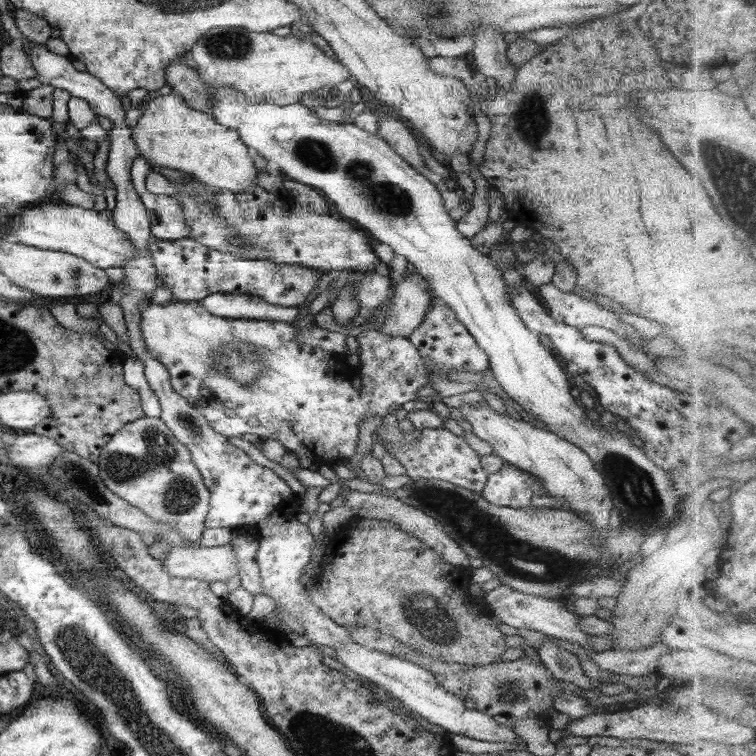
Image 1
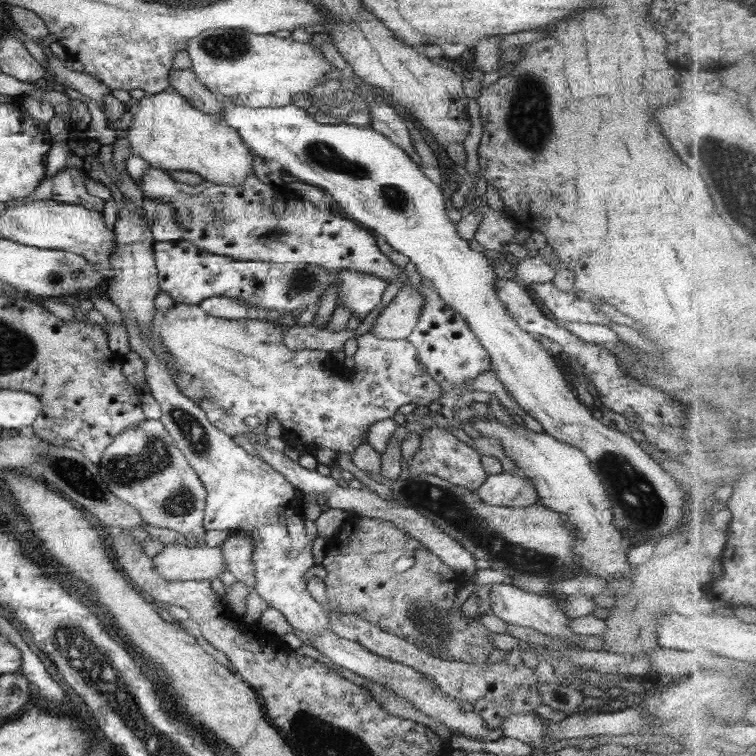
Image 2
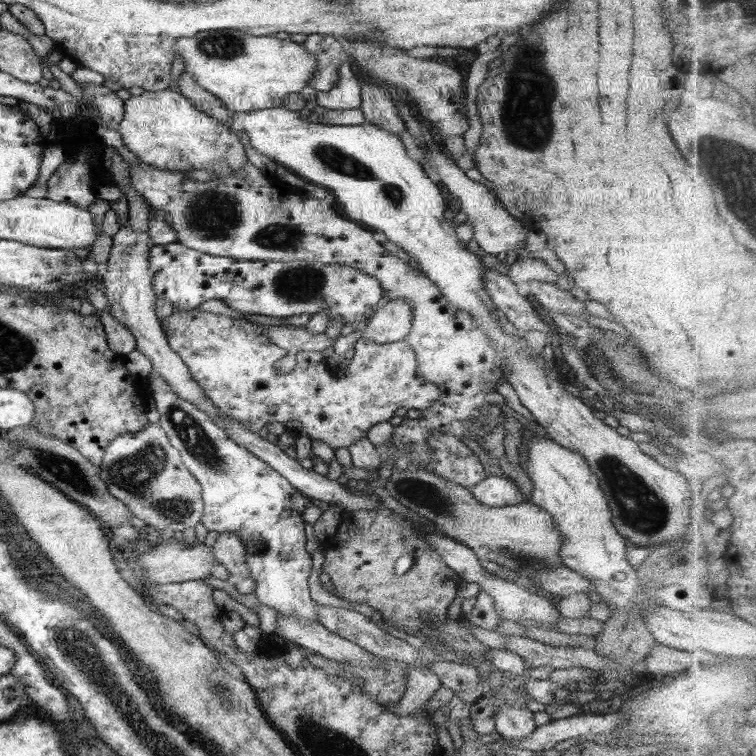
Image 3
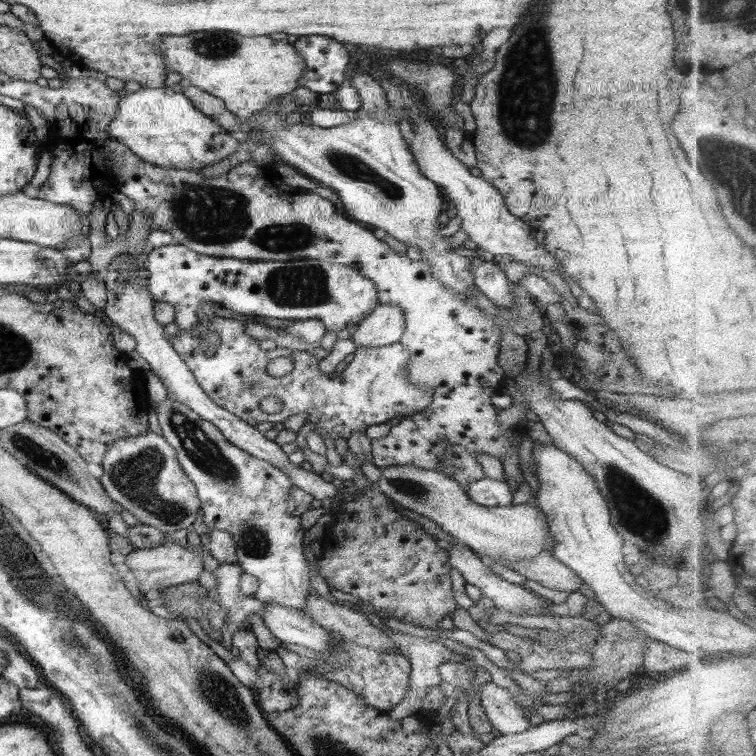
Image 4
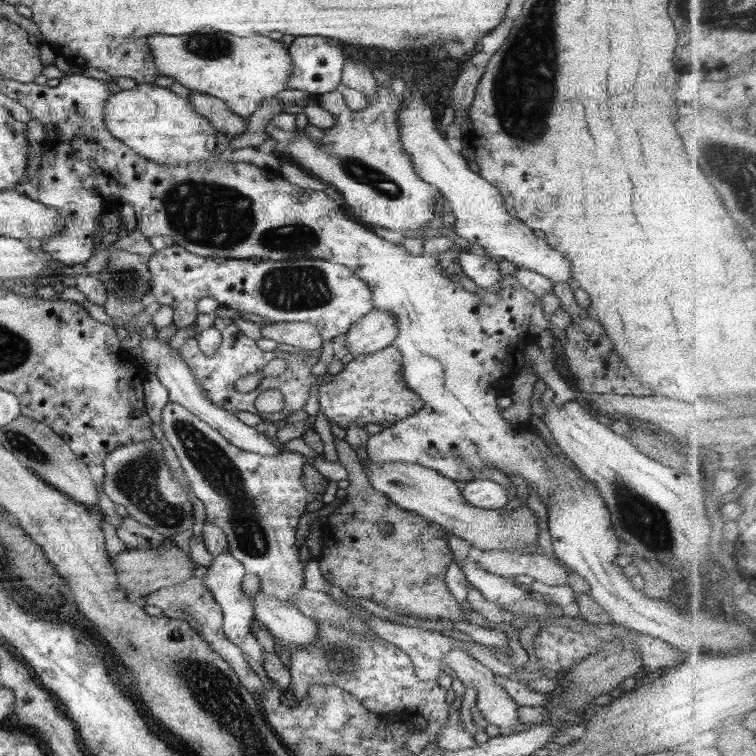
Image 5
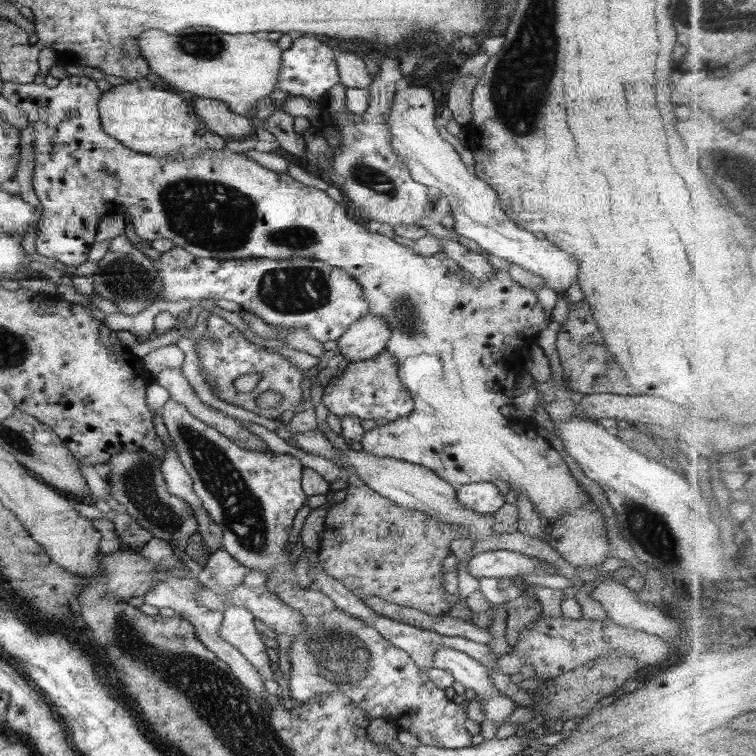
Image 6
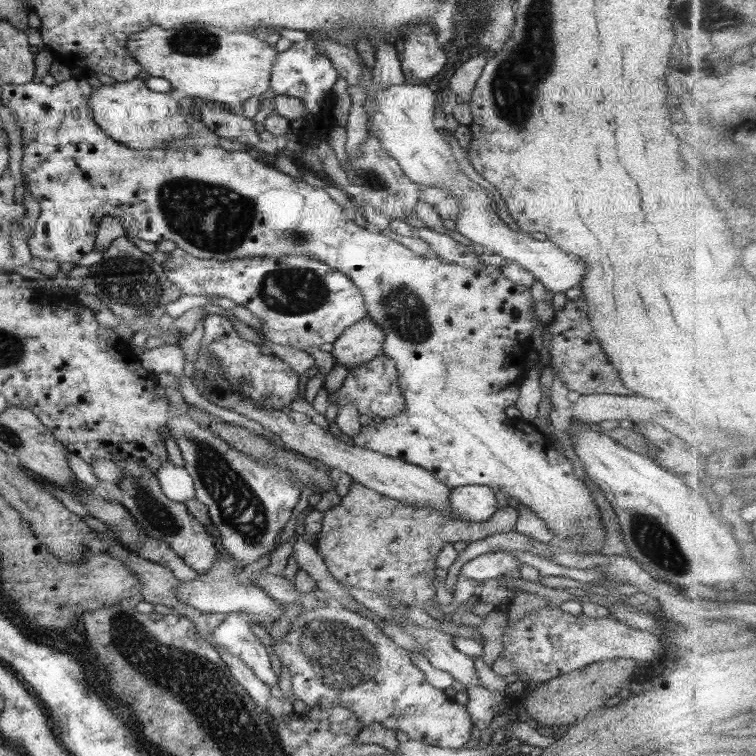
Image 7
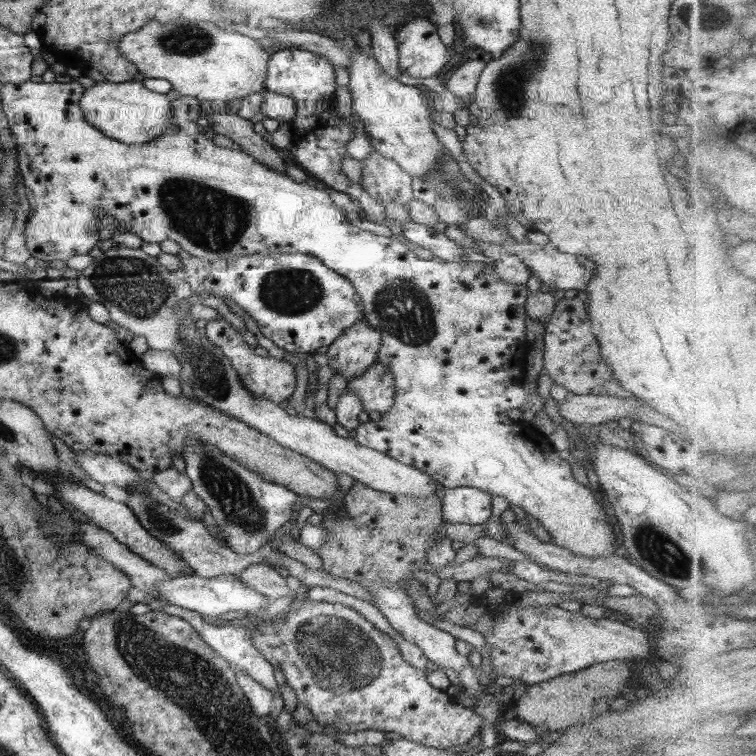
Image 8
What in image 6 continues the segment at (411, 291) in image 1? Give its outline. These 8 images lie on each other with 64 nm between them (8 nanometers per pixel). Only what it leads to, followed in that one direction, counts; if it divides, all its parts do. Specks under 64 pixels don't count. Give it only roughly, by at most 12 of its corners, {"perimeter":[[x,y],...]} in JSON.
{"perimeter":[[369,313],[337,340],[348,362],[369,360],[386,349],[392,332]]}

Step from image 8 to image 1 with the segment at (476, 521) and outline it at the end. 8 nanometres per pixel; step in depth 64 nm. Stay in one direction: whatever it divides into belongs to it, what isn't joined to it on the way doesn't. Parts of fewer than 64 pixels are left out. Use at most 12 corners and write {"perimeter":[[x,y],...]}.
{"perimeter":[[505,462],[481,495],[496,506],[560,509],[536,475]]}

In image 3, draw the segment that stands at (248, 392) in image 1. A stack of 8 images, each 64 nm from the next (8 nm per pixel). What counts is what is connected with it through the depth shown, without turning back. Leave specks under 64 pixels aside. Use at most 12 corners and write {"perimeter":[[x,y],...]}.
{"perimeter":[[174,311],[172,350],[217,412],[336,450],[441,390],[413,348],[357,342],[351,365],[288,352],[258,324]]}

